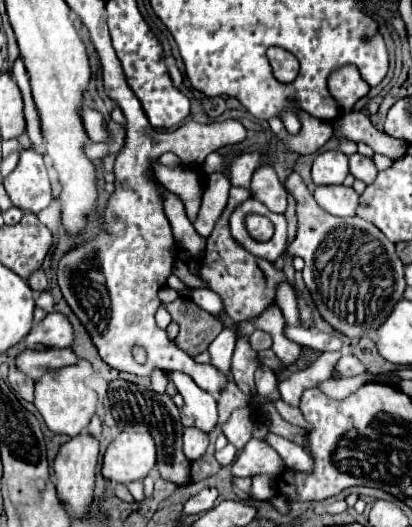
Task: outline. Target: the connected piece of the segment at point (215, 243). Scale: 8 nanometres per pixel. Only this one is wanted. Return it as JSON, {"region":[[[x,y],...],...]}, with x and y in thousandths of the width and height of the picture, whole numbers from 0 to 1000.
{"region":[[[561,355],[556,385],[551,385],[546,400],[536,404],[536,412],[527,416],[517,442],[502,450],[502,484],[488,495],[488,526],[502,533],[507,548],[517,548],[522,556],[536,560],[546,590],[556,594],[556,602],[566,609],[614,605],[638,586],[663,579],[663,571],[667,571],[667,541],[692,533],[692,522],[682,514],[667,514],[663,499],[609,484],[595,469],[585,469],[580,461],[570,461],[570,454],[561,454],[561,438],[551,431],[551,416],[561,412],[561,400],[570,400],[570,393],[580,385],[600,381],[600,374],[609,374],[609,366],[600,359]]]}

